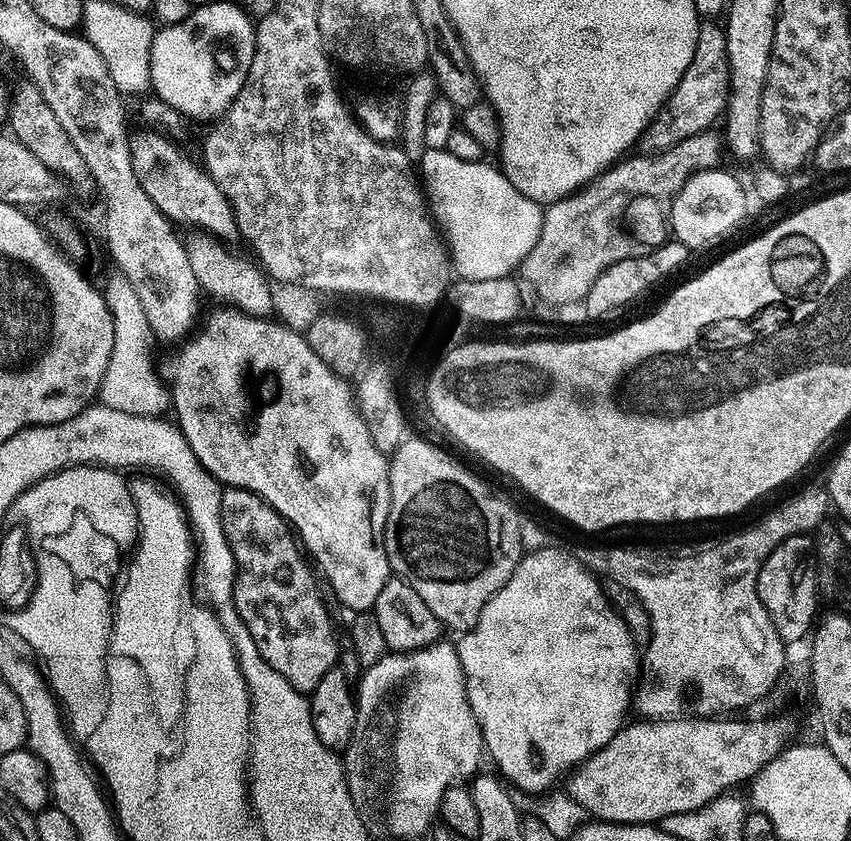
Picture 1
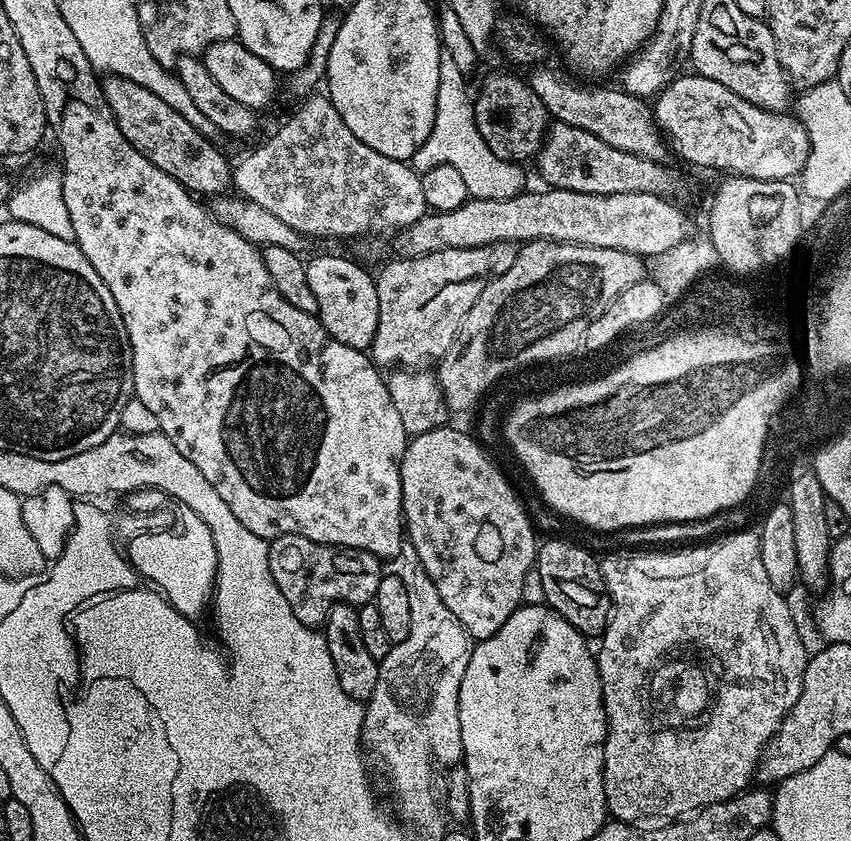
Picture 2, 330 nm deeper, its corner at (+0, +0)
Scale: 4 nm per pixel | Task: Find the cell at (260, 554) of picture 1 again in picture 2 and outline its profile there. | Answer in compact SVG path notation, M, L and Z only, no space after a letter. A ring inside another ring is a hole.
M283 532L280 536L273 536L268 546L268 557L270 558L270 574L274 574L274 582L278 582L278 590L282 590L282 595L285 596L286 602L290 602L290 610L298 618L298 622L302 622L306 626L316 628L323 625L324 621L328 618L328 611L335 604L355 604L357 606L362 604L371 604L375 601L376 591L378 590L378 582L382 575L381 557L370 554L366 550L358 550L357 548L337 548L335 544L319 544L310 538L302 538L293 532Z

